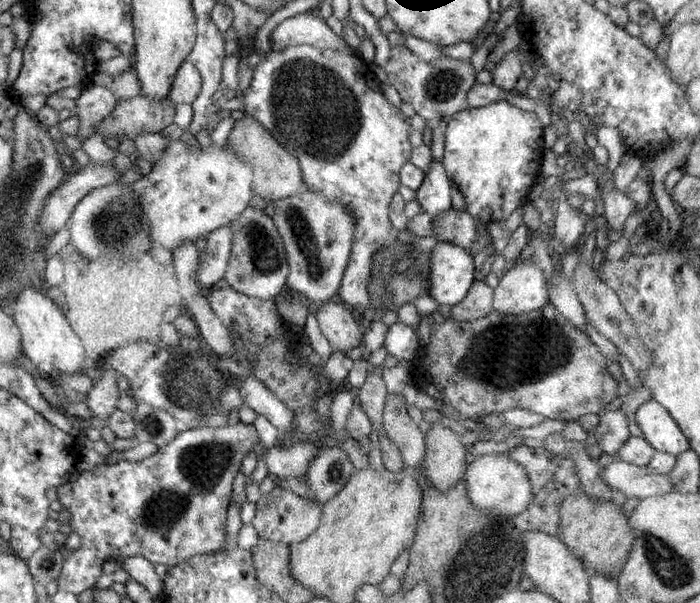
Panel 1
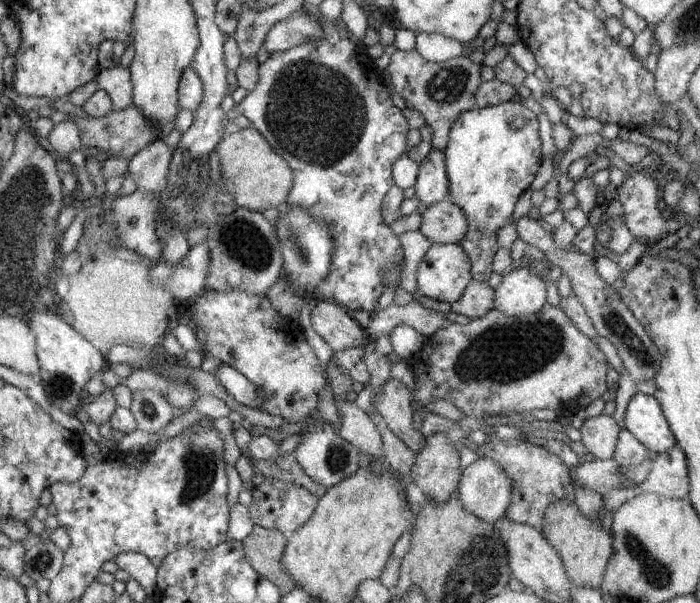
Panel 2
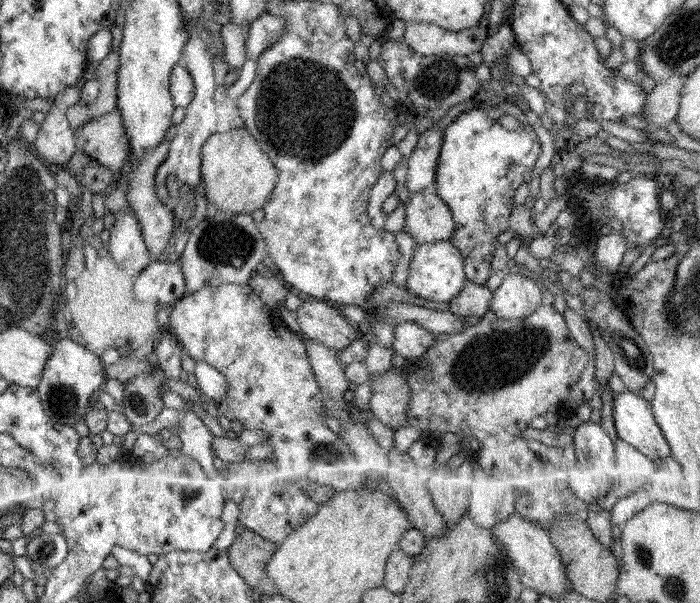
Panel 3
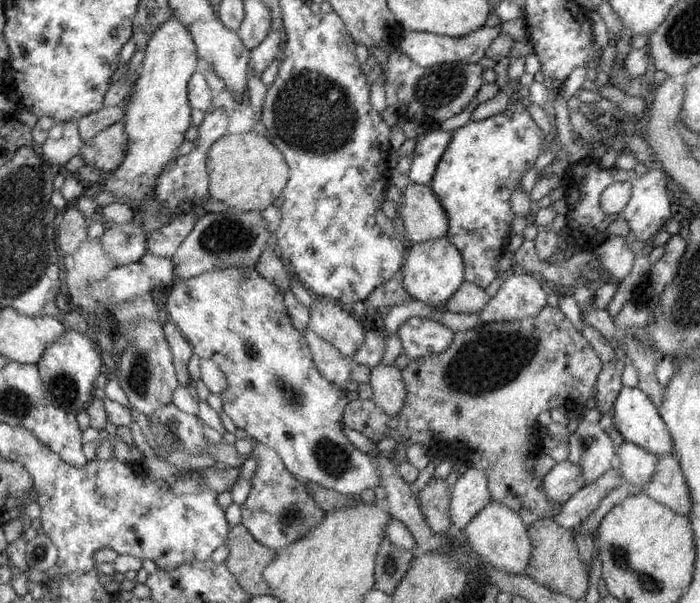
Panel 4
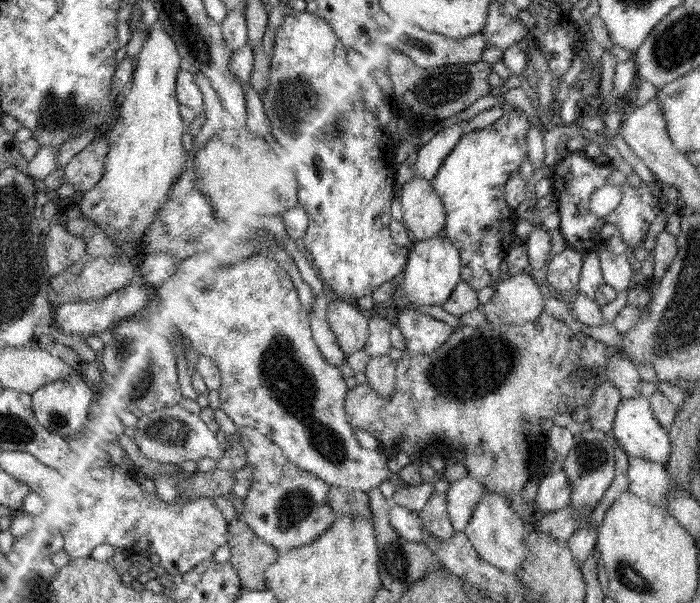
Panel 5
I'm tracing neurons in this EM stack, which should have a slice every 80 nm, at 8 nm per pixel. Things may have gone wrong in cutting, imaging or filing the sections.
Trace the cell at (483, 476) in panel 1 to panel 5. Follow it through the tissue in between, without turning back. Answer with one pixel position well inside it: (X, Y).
(462, 499)

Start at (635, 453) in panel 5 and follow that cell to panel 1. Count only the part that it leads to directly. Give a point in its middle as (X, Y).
(662, 432)

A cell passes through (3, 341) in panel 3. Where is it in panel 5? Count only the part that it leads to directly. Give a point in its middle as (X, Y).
(22, 371)

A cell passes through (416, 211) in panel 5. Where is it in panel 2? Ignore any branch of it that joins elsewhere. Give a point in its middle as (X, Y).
(445, 223)

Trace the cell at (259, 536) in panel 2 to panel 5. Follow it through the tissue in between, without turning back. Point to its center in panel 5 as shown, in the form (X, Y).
(250, 556)

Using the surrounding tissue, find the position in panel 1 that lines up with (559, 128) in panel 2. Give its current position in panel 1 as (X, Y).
(559, 127)

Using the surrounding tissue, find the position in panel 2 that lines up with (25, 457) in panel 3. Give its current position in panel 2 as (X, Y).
(27, 457)

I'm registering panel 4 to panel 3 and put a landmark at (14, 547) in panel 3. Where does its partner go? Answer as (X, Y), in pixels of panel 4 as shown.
(6, 554)

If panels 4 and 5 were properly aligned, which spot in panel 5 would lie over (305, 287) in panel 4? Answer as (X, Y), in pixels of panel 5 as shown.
(321, 285)

